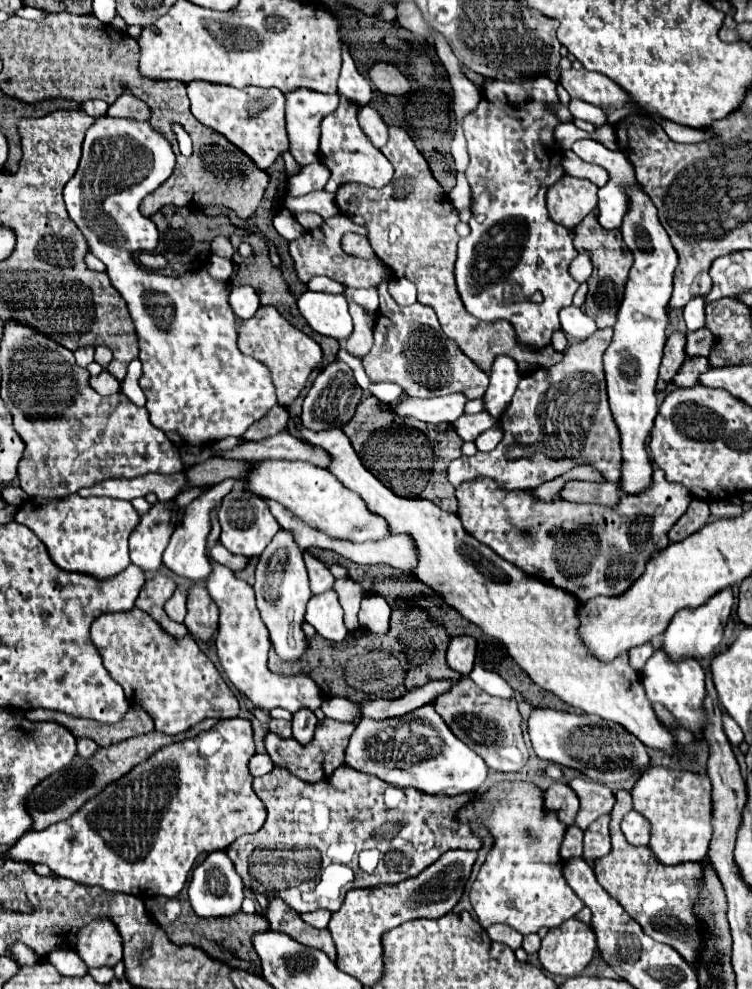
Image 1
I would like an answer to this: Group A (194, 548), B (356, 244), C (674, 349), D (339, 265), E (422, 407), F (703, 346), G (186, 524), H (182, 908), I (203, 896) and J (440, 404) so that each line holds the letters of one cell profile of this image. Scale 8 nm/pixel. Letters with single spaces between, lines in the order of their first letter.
A G
B
C
D
E J
F
H
I

